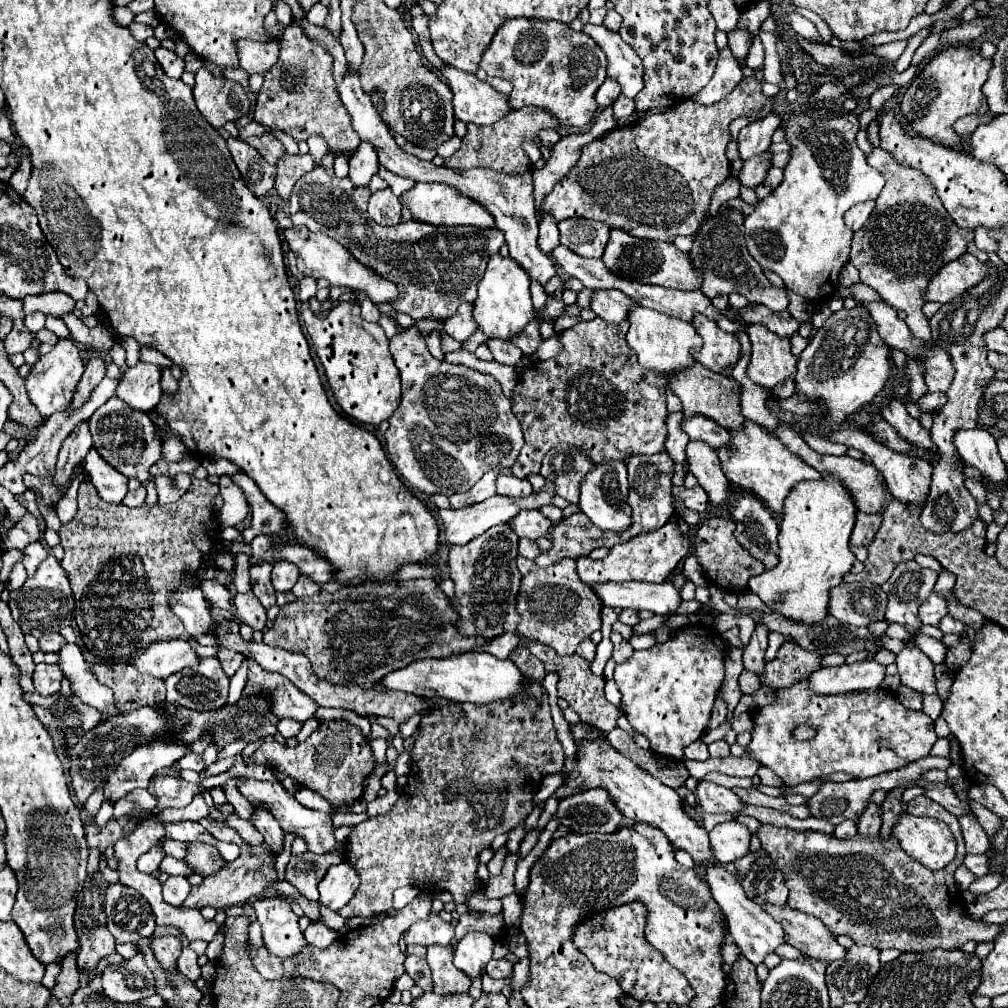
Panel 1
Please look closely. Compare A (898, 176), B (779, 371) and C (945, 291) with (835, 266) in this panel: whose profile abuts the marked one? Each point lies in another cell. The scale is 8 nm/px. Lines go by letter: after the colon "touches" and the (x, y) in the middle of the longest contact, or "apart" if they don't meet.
A: touches (877, 171)
B: apart
C: apart

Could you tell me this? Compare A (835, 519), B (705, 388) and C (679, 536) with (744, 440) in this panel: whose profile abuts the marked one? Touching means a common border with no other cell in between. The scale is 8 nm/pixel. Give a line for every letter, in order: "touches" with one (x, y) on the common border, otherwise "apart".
A: touches (794, 487)
B: touches (739, 429)
C: apart

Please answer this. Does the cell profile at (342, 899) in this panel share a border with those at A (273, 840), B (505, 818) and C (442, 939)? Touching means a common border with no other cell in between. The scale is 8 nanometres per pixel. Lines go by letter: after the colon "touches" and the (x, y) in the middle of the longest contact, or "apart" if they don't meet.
A: apart
B: touches (356, 887)
C: apart

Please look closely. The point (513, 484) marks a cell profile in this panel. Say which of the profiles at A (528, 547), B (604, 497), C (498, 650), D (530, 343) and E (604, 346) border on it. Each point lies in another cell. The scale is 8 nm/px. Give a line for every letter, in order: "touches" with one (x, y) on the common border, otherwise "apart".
A: apart
B: apart
C: apart
D: apart
E: touches (518, 477)

